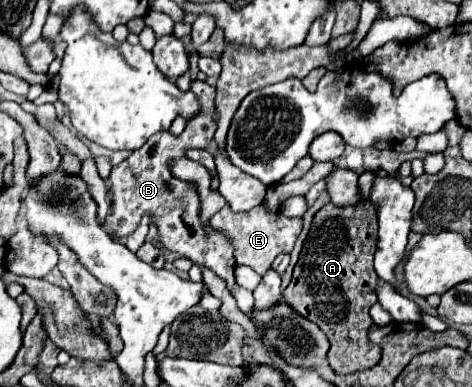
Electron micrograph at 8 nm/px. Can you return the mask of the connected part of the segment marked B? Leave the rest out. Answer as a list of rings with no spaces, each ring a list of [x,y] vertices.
[[[194,79],[190,91],[196,95],[202,111],[198,111],[194,119],[186,121],[186,129],[180,135],[174,135],[170,131],[158,131],[140,149],[132,151],[128,159],[112,167],[108,175],[112,203],[106,215],[106,229],[108,233],[126,239],[130,233],[136,231],[142,217],[148,215],[150,223],[154,223],[158,229],[158,245],[162,249],[184,255],[198,265],[210,267],[216,275],[220,275],[228,283],[228,289],[232,289],[232,285],[236,283],[234,279],[236,259],[234,259],[232,239],[224,231],[216,231],[214,227],[210,227],[210,223],[202,223],[200,209],[198,209],[198,201],[200,201],[198,187],[194,183],[180,181],[170,173],[170,163],[174,159],[186,159],[188,149],[206,149],[216,133],[214,87]]]

